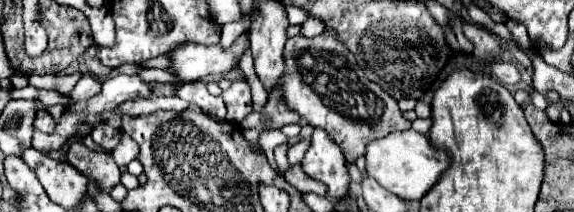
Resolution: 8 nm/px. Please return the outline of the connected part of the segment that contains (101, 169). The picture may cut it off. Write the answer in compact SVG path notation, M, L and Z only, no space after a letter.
M83 145L83 159L81 159L81 169L83 175L97 179L103 189L109 193L121 177L121 171L117 167L117 163L103 151L91 151Z

